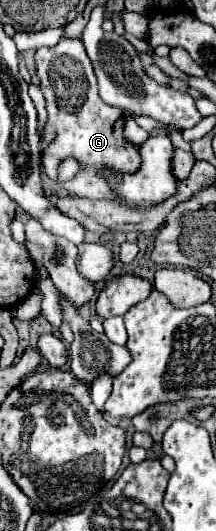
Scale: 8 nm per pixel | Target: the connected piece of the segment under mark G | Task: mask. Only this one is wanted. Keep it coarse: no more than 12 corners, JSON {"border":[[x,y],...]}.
{"border":[[81,40],[35,54],[49,112],[41,164],[87,168],[59,182],[111,200],[99,168],[137,172],[127,112],[99,98]]}

